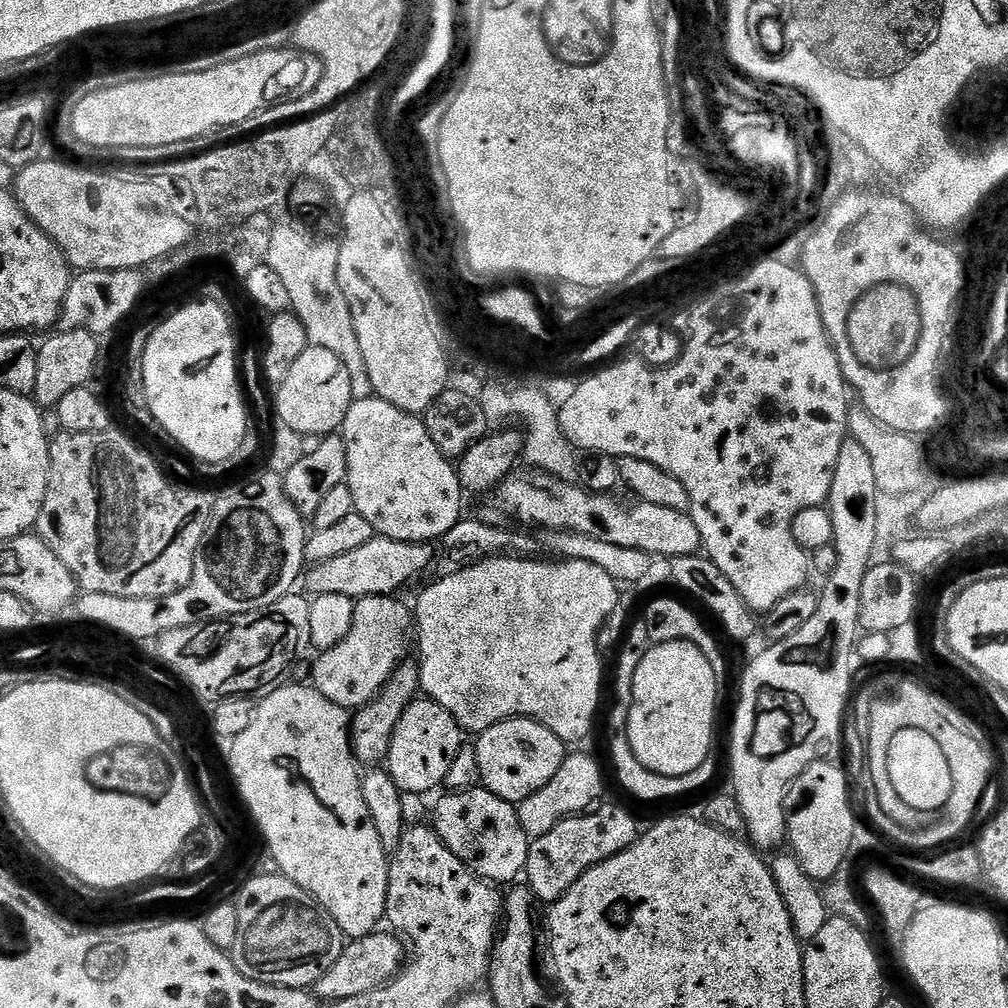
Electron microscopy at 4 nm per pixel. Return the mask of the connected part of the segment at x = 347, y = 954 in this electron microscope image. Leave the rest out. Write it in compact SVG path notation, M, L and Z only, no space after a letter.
M377 930L371 932L369 936L349 939L338 962L334 962L334 966L330 966L330 970L326 970L326 974L322 974L320 981L315 984L314 995L317 1001L335 1002L346 998L358 998L362 994L370 994L374 990L383 988L385 984L394 980L402 970L406 948L395 935L392 936L387 936L384 930Z

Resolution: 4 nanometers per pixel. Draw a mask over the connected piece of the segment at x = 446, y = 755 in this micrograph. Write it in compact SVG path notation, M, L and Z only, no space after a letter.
M417 698L402 714L398 726L392 735L390 750L386 761L386 770L394 778L401 792L419 792L429 794L443 785L446 774L458 750L465 747L466 736L460 723L438 702L427 698Z

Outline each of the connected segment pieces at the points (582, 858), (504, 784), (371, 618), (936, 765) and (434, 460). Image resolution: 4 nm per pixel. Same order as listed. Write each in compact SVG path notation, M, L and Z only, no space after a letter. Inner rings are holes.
M616 804L599 808L566 818L558 822L550 834L542 834L529 843L528 861L524 867L526 884L541 905L555 904L558 898L562 898L562 894L566 894L566 890L570 890L570 886L574 886L574 882L578 882L582 873L626 850L638 839L636 820L626 809Z
M503 720L501 724L490 726L485 732L479 733L475 740L481 785L513 806L518 806L542 790L542 786L546 786L546 782L558 774L566 755L565 741L536 720Z
M361 596L356 600L350 634L338 646L323 649L312 668L311 687L338 706L349 710L364 708L379 696L408 652L408 635L414 632L414 612L391 596Z
M902 730L902 734L894 734L888 751L888 769L890 782L905 809L936 814L947 806L952 793L950 762L946 762L942 746L938 746L930 734L922 734L922 730Z
M379 398L353 400L344 419L342 435L346 442L347 484L354 494L356 512L374 526L377 536L385 536L394 542L432 544L443 541L456 523L462 519L466 489L460 482L457 465L448 460L434 446L419 415L398 410L390 402Z

